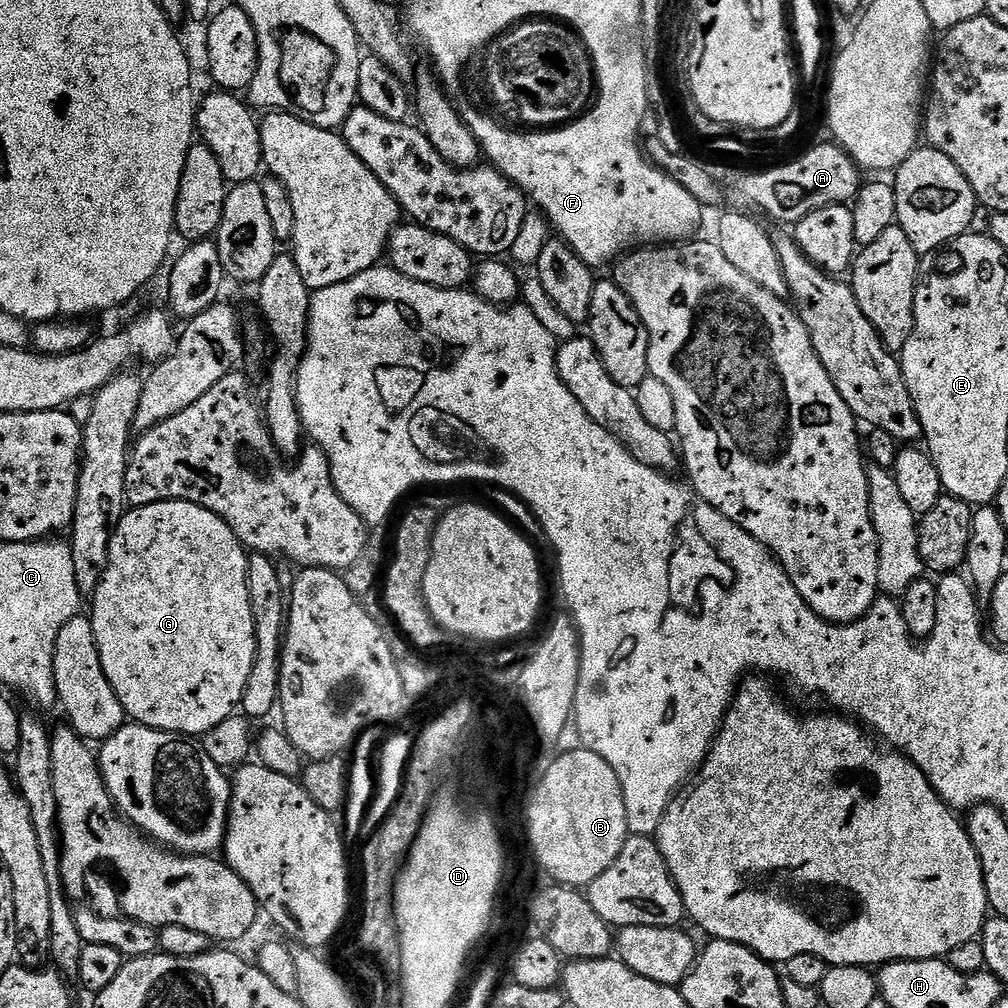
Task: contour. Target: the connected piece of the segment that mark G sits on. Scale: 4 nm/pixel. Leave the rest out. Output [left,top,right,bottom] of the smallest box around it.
[90,500,256,738]

